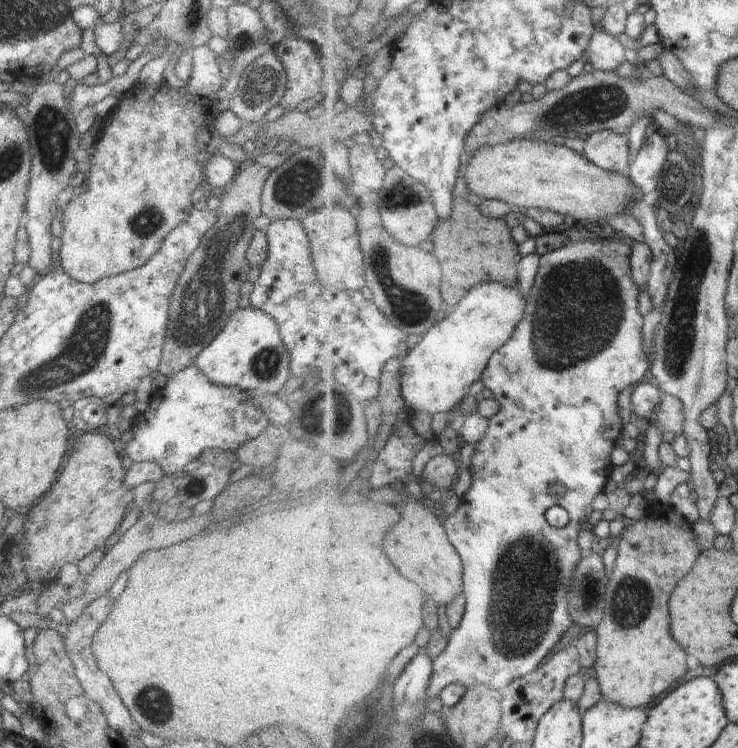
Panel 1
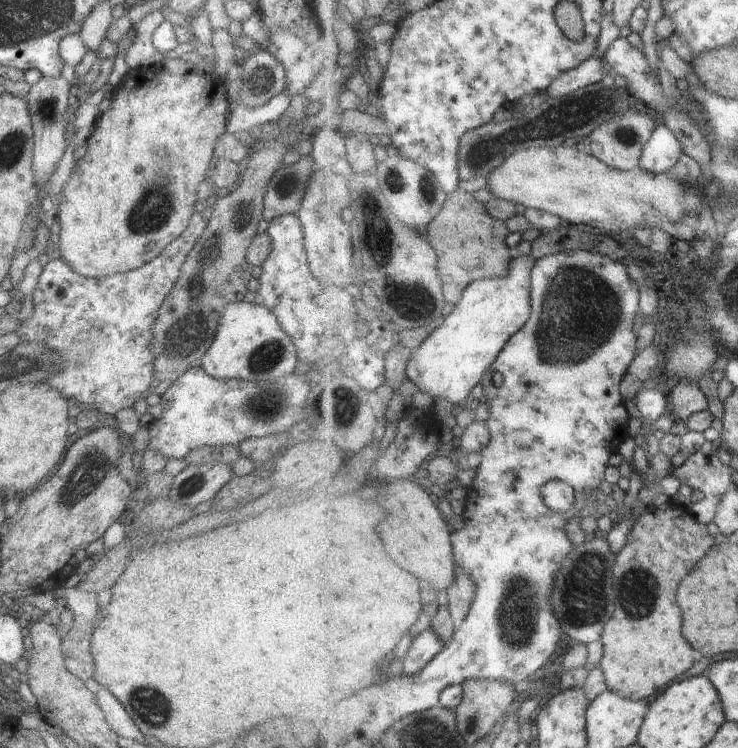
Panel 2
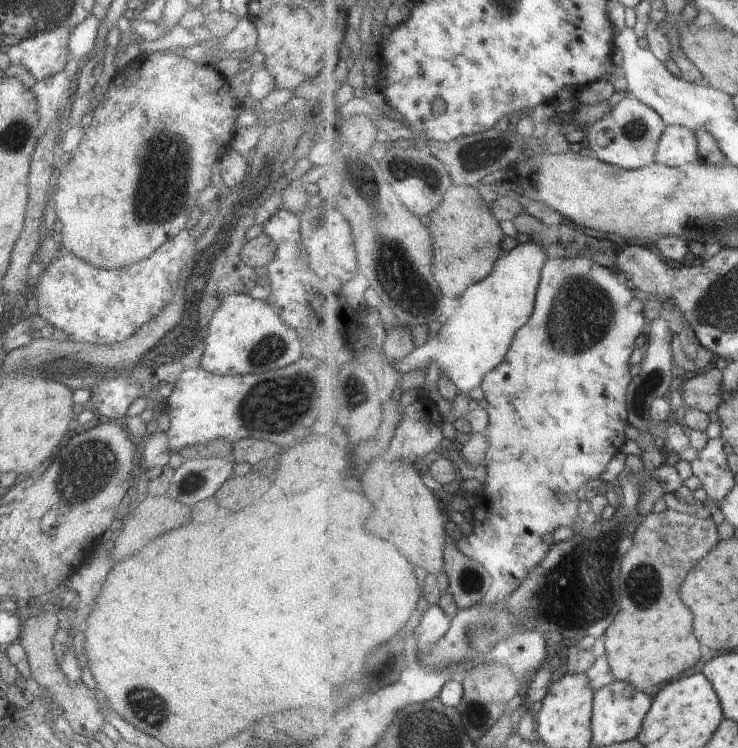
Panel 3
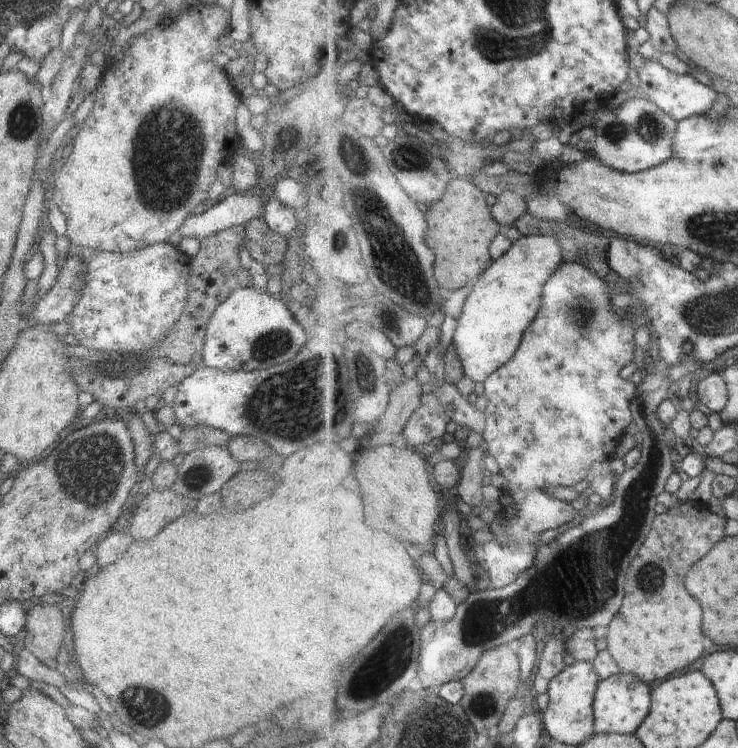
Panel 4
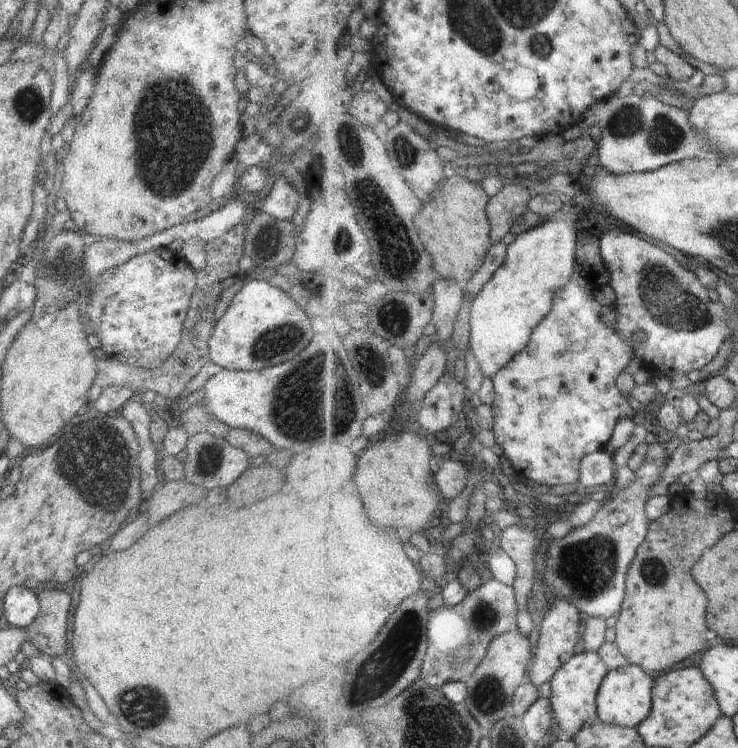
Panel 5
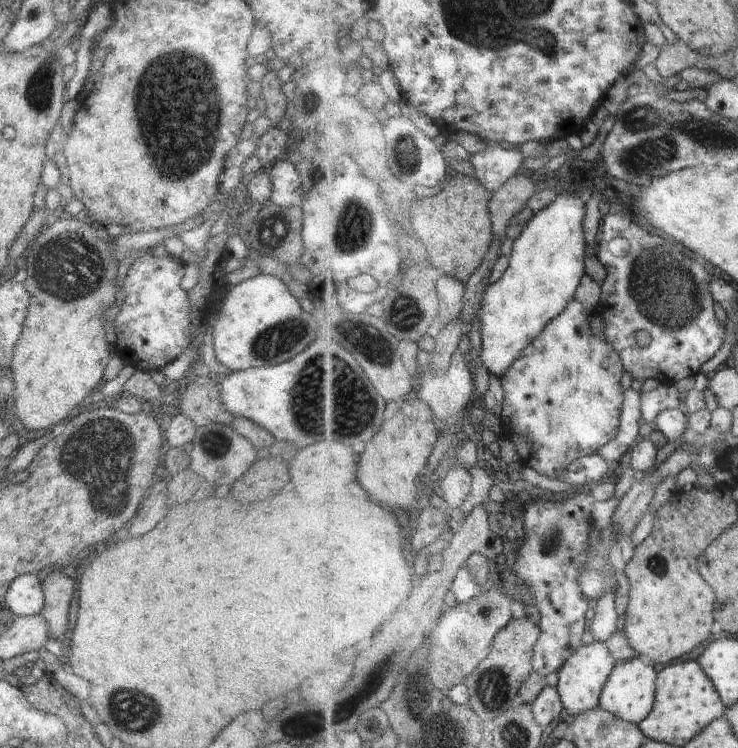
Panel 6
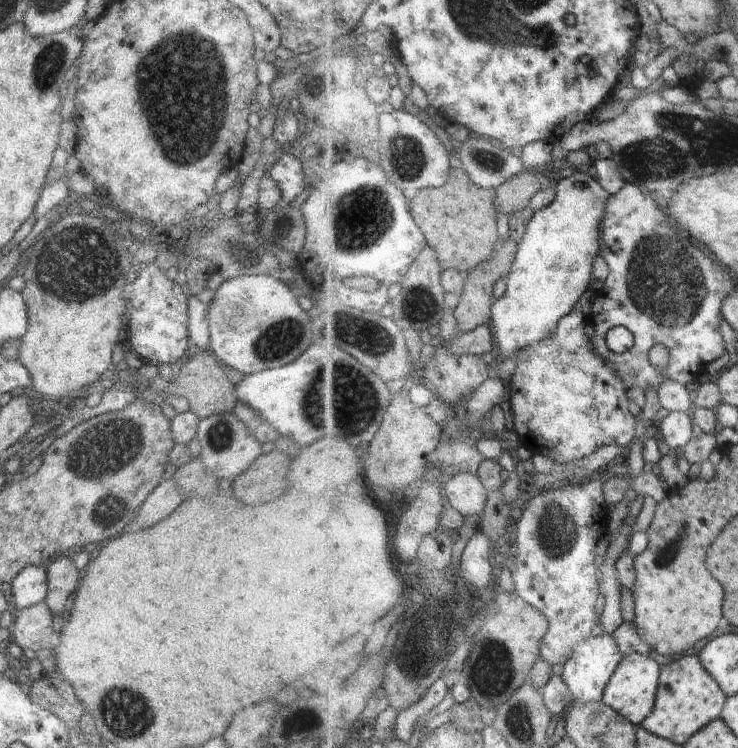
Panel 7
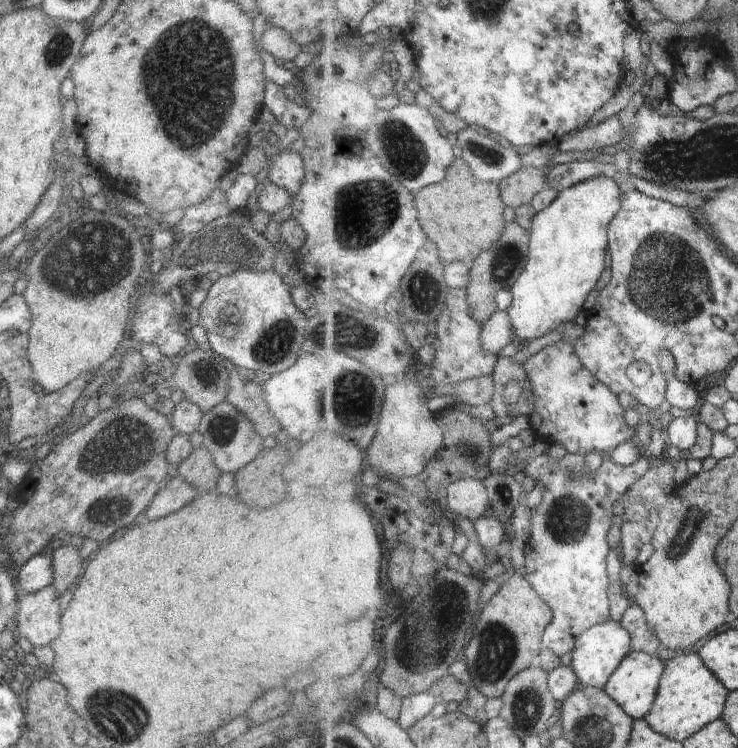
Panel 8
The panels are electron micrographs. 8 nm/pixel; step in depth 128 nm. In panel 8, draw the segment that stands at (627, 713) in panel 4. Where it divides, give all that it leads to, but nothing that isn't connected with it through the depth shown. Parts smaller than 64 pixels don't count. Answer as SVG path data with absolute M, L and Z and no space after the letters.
M633 651L613 674L613 678L609 680L606 690L636 721L638 719L645 719L656 706L666 667L667 662L661 660L657 655L651 655L642 651Z

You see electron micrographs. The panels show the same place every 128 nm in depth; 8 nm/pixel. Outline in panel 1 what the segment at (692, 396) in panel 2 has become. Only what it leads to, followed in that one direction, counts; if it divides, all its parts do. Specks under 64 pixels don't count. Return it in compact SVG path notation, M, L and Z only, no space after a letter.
M666 393L652 420L662 430L674 431L677 435L686 432L687 408L685 402L676 395Z

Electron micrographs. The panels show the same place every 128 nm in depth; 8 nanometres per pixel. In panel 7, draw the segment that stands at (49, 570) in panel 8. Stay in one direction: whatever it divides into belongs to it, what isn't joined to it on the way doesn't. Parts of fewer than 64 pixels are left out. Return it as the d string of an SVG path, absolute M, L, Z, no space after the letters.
M28 566L13 579L11 590L18 611L26 610L26 608L40 604L46 599L47 578L45 570L46 567Z

